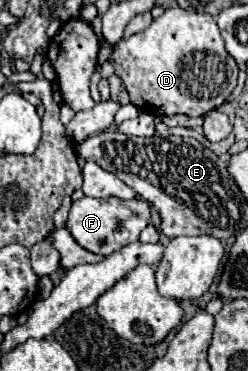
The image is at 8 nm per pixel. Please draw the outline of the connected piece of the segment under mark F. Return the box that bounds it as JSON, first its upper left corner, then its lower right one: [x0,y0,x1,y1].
[66,198,150,256]

